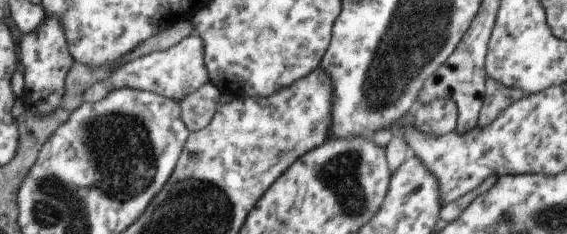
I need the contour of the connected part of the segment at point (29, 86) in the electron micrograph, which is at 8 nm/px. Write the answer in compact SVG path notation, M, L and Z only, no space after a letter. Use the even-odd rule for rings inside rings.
M46 16L44 22L40 24L38 32L34 30L34 32L22 34L20 47L25 83L21 102L26 106L27 112L46 116L62 104L66 74L75 64L74 58L69 52L68 41L60 20L56 16Z

